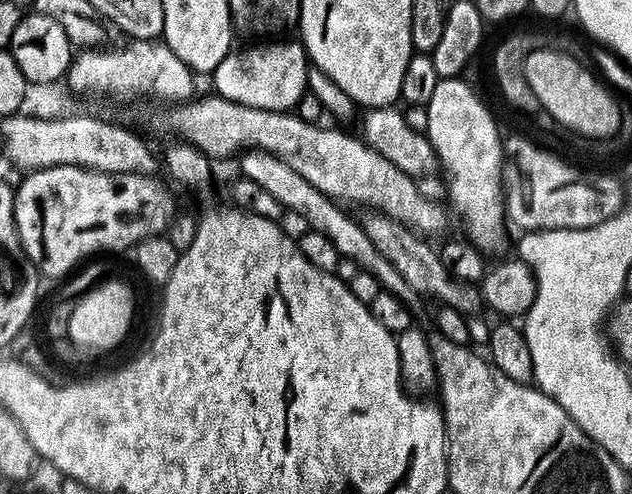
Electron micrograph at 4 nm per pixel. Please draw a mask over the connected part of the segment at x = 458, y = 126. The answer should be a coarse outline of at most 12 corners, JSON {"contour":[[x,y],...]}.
{"contour":[[439,78],[425,135],[469,242],[505,244],[504,134]]}

